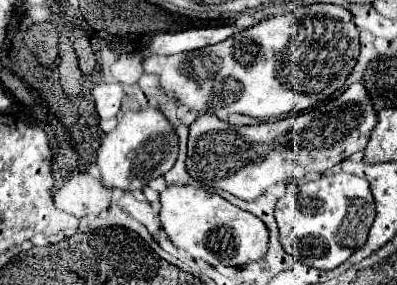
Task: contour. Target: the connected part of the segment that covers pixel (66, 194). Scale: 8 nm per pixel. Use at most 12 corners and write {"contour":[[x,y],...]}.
{"contour":[[79,173],[55,193],[73,217],[99,215],[113,191]]}

